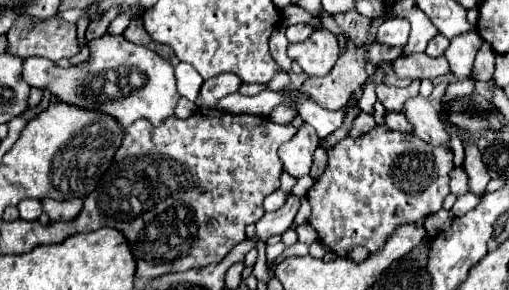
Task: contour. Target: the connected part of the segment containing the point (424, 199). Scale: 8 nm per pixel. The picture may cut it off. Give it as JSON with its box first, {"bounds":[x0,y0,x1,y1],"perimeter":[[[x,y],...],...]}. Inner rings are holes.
{"bounds":[308,126,452,256],"perimeter":[[[374,126],[368,134],[356,140],[344,138],[328,152],[328,166],[324,174],[308,190],[308,202],[312,206],[310,226],[318,232],[320,242],[338,256],[344,256],[354,246],[364,246],[370,252],[376,252],[398,226],[416,224],[432,212],[442,210],[444,198],[450,194],[448,172],[452,168],[452,154],[448,154],[448,150],[428,146],[412,134],[392,132],[386,126]]]}

